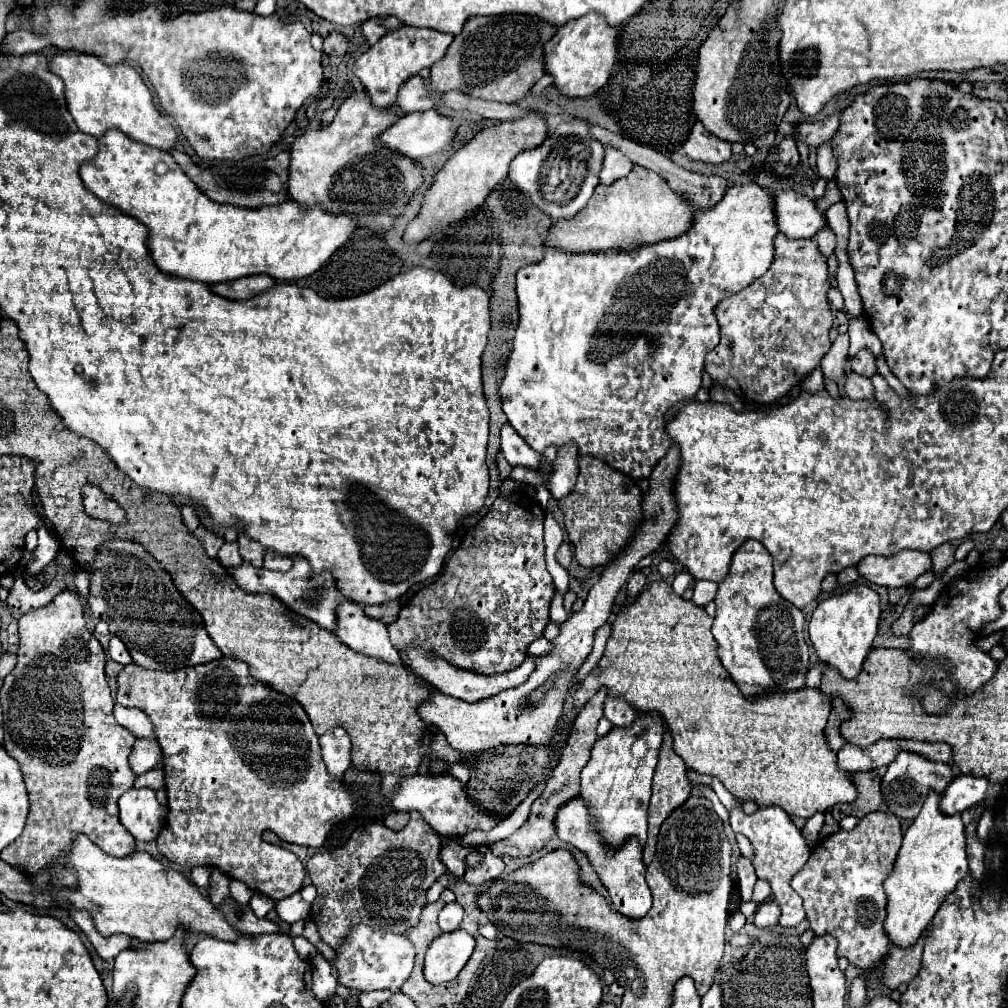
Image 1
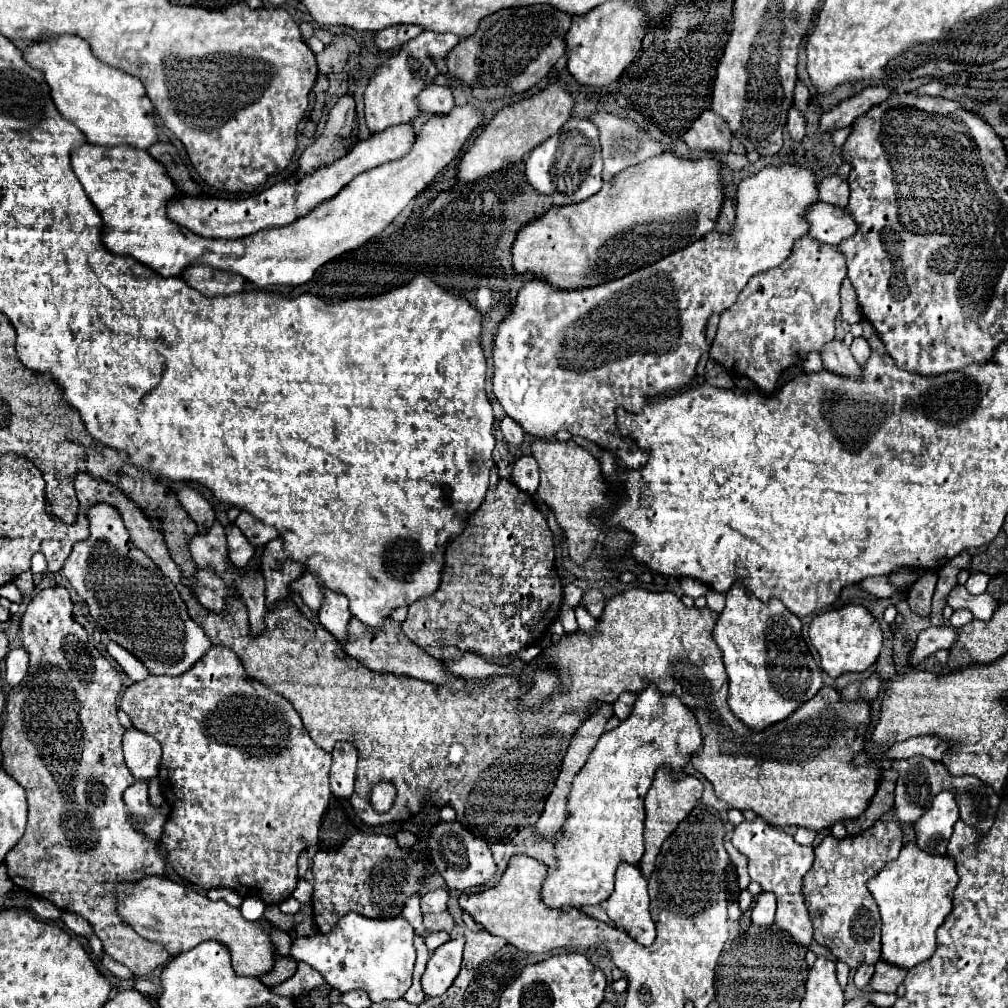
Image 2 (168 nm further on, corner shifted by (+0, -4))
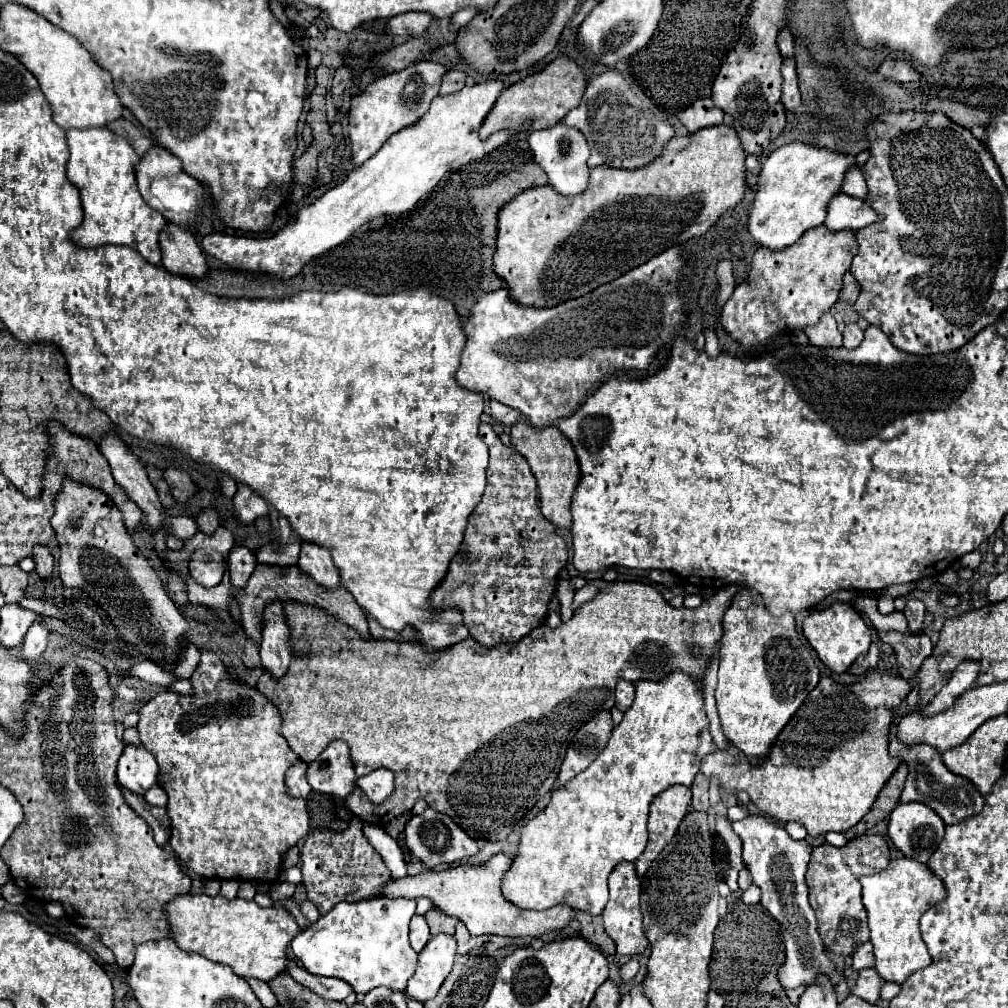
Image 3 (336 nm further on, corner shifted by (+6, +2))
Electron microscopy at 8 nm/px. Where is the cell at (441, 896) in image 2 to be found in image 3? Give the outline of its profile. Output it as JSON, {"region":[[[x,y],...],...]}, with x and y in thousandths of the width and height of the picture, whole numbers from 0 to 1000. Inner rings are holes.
{"region":[[[372,890],[354,896],[334,896],[324,908],[318,908],[314,916],[297,926],[289,934],[289,943],[293,951],[311,967],[334,969],[344,973],[352,985],[366,985],[372,979],[386,979],[390,983],[402,983],[404,973],[414,961],[414,945],[406,938],[406,914],[412,908],[412,892],[404,890]]]}

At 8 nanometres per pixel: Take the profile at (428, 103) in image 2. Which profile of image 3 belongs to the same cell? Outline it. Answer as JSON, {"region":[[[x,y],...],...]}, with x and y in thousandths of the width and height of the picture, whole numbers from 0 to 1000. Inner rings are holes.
{"region":[[[443,70],[438,78],[436,94],[441,96],[441,94],[447,94],[447,92],[453,92],[459,84],[461,84],[461,72],[459,70]]]}

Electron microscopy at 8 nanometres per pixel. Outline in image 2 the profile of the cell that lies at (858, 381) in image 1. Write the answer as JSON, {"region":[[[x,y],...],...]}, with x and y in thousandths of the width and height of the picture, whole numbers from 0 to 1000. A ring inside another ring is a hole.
{"region":[[[828,336],[826,340],[822,338],[822,342],[816,344],[814,354],[816,354],[816,362],[826,370],[840,372],[840,374],[854,372],[854,362],[850,362],[848,354],[844,352],[844,346],[832,336]]]}

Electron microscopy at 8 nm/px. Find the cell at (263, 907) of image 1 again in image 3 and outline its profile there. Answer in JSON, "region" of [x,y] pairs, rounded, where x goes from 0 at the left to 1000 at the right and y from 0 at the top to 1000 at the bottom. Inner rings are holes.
{"region":[[[291,951],[285,953],[285,963],[299,977],[307,979],[309,983],[313,983],[314,987],[318,987],[320,991],[326,991],[326,993],[340,993],[344,987],[350,985],[350,979],[344,977],[342,973],[332,971],[332,969],[313,969],[307,963],[303,963],[301,959],[297,959],[295,953],[291,953]]]}

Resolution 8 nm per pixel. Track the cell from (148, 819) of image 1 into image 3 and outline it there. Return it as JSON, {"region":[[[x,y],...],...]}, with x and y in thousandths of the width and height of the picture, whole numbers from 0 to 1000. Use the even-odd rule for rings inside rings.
{"region":[[[124,741],[116,759],[118,777],[136,789],[142,789],[156,777],[154,751],[144,741]]]}

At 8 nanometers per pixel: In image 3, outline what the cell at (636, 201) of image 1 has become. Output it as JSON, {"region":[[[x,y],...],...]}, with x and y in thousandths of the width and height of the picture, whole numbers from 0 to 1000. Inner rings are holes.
{"region":[[[713,124],[664,138],[656,154],[640,166],[590,166],[586,168],[582,189],[574,193],[553,193],[547,184],[523,188],[495,209],[489,267],[503,281],[509,297],[525,305],[549,305],[561,297],[582,293],[594,283],[642,261],[660,247],[678,243],[686,235],[699,233],[719,209],[727,207],[737,197],[739,154],[729,128]]]}

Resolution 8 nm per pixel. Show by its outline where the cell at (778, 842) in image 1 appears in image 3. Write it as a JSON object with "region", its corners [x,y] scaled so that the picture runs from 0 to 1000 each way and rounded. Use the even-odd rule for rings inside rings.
{"region":[[[741,809],[735,814],[727,814],[727,824],[737,834],[737,854],[743,862],[747,876],[755,880],[755,898],[775,916],[781,951],[773,963],[773,973],[779,981],[787,981],[791,977],[807,975],[813,965],[818,965],[828,977],[834,969],[834,963],[826,953],[818,949],[816,934],[811,926],[811,912],[803,898],[799,864],[805,848],[805,838],[801,834],[789,834],[781,828],[777,820],[763,816],[755,809]]]}

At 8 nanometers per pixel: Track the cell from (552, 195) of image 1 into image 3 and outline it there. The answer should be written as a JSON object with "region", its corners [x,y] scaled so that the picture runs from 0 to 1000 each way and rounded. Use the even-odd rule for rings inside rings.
{"region":[[[553,122],[547,128],[535,128],[525,132],[525,146],[529,150],[531,162],[545,174],[545,184],[555,189],[555,193],[574,193],[584,184],[582,158],[586,154],[580,134],[570,126]]]}

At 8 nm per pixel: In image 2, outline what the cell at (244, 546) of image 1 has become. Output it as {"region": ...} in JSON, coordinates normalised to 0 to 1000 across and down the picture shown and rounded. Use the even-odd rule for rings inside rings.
{"region":[[[243,507],[237,509],[237,513],[233,515],[233,521],[239,525],[239,529],[245,533],[245,537],[247,537],[251,543],[265,541],[269,535],[277,533],[275,525],[271,525],[269,521],[263,521],[263,519],[259,519],[259,517],[255,517],[249,509],[243,509]]]}

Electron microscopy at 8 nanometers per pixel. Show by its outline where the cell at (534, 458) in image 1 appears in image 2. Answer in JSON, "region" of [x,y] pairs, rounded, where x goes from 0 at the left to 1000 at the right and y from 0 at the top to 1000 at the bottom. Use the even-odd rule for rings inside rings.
{"region":[[[501,412],[497,418],[497,430],[499,430],[501,439],[505,439],[509,443],[515,443],[519,439],[519,434],[521,434],[519,424],[511,416],[507,416],[505,412]]]}

